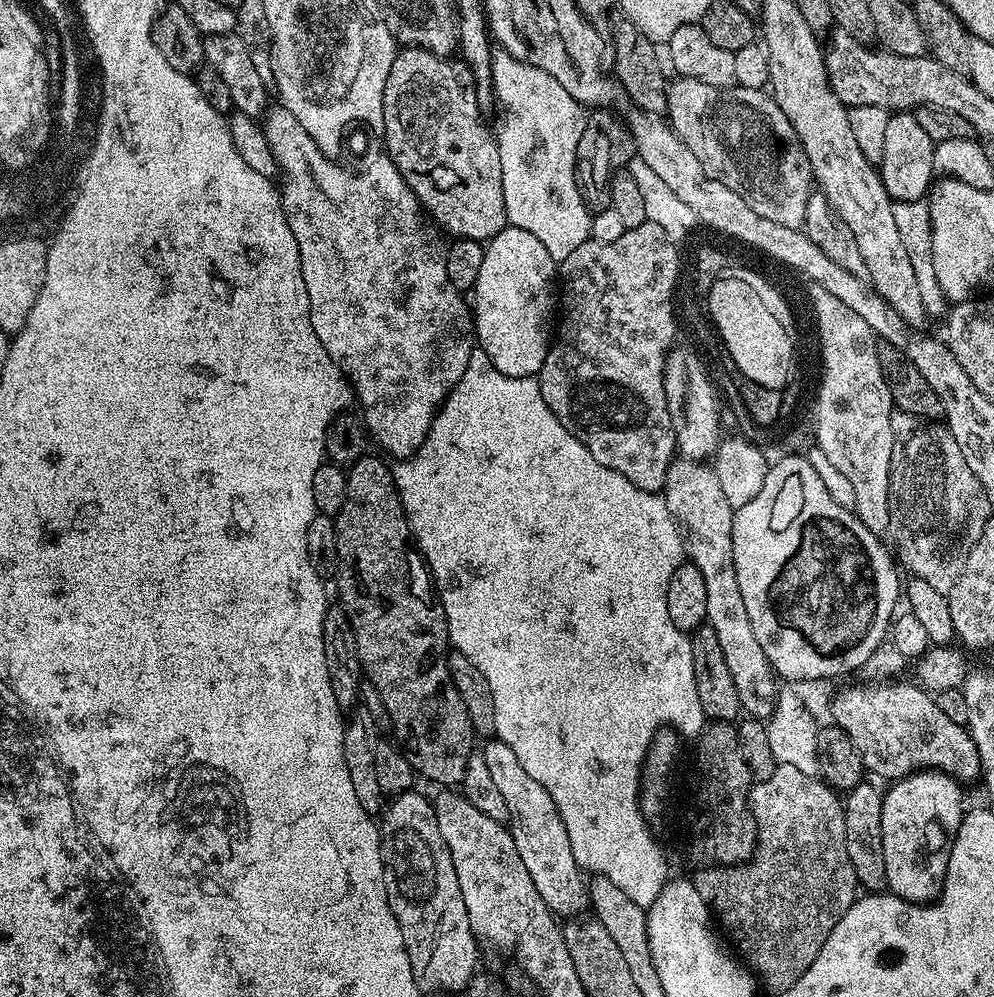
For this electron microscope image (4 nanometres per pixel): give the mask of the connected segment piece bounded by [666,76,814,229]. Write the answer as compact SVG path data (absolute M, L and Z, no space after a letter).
M682 76L668 85L666 120L702 162L702 170L722 186L730 186L754 214L762 214L778 226L803 229L806 202L814 191L812 167L790 118L767 91L719 88Z

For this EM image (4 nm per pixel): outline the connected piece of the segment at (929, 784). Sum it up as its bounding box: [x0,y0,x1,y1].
[882,770,966,904]

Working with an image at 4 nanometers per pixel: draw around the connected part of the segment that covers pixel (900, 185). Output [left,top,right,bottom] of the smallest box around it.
[878,110,935,202]

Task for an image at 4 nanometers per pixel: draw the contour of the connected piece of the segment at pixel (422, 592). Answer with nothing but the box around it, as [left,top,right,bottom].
[334,454,474,786]

